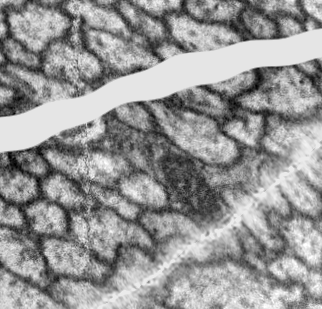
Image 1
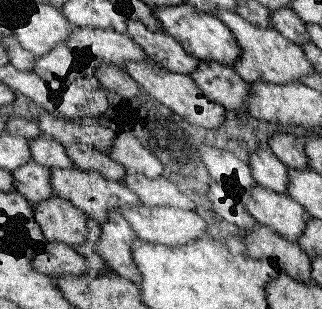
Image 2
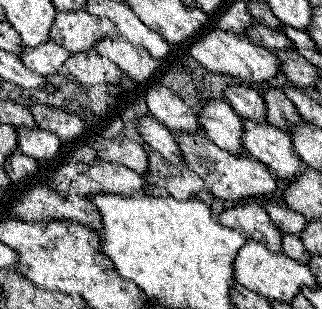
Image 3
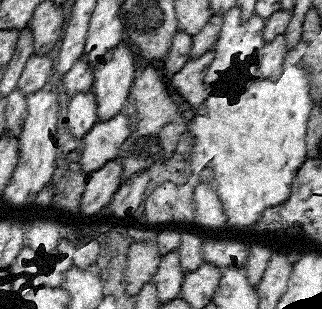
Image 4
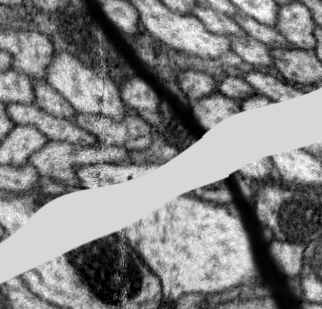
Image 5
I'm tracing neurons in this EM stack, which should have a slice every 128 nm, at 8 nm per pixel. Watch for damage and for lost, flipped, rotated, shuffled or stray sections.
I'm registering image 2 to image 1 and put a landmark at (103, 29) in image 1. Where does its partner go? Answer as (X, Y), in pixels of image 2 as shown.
(116, 40)

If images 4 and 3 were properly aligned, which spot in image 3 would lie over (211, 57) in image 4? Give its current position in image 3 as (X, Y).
(260, 234)

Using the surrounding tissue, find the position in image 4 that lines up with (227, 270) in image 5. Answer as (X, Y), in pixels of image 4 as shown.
(274, 100)

